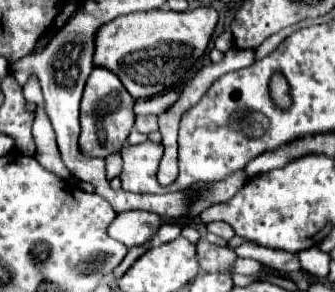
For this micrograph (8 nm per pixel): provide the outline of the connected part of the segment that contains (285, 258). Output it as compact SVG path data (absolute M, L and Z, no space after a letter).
M242 243L240 247L236 247L236 255L256 259L272 269L278 269L278 271L290 272L294 271L294 266L299 266L297 254L278 251L278 249L268 249L268 247L256 245L256 243Z

